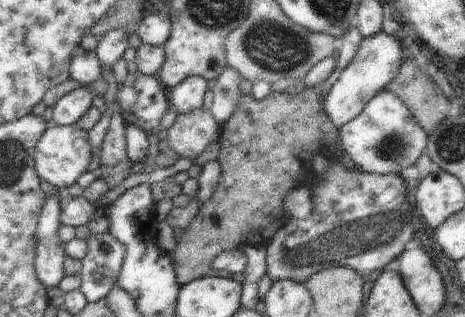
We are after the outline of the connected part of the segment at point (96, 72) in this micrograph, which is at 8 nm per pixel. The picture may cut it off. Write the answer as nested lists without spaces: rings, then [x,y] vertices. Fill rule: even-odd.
[[[81,45],[74,49],[69,63],[69,77],[71,84],[86,87],[102,77],[101,63],[96,52],[83,50]]]

